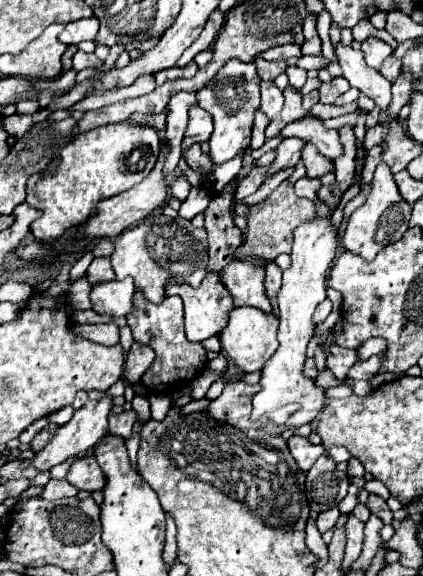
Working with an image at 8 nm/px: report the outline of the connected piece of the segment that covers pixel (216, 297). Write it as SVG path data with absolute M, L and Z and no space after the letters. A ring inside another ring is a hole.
M208 273L196 289L190 285L166 285L166 295L184 299L186 337L190 341L204 341L218 335L228 321L228 313L234 309L218 273Z

